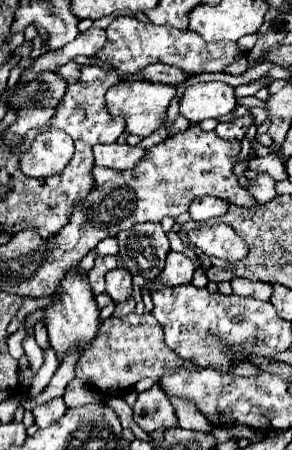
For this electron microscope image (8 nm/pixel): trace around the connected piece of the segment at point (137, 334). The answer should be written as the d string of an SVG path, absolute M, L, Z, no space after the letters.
M126 314L124 318L112 316L102 322L98 336L76 364L76 378L84 386L94 388L104 396L122 396L142 378L152 378L156 384L160 384L160 380L170 376L178 366L196 370L196 364L178 358L164 344L162 326L152 314Z

